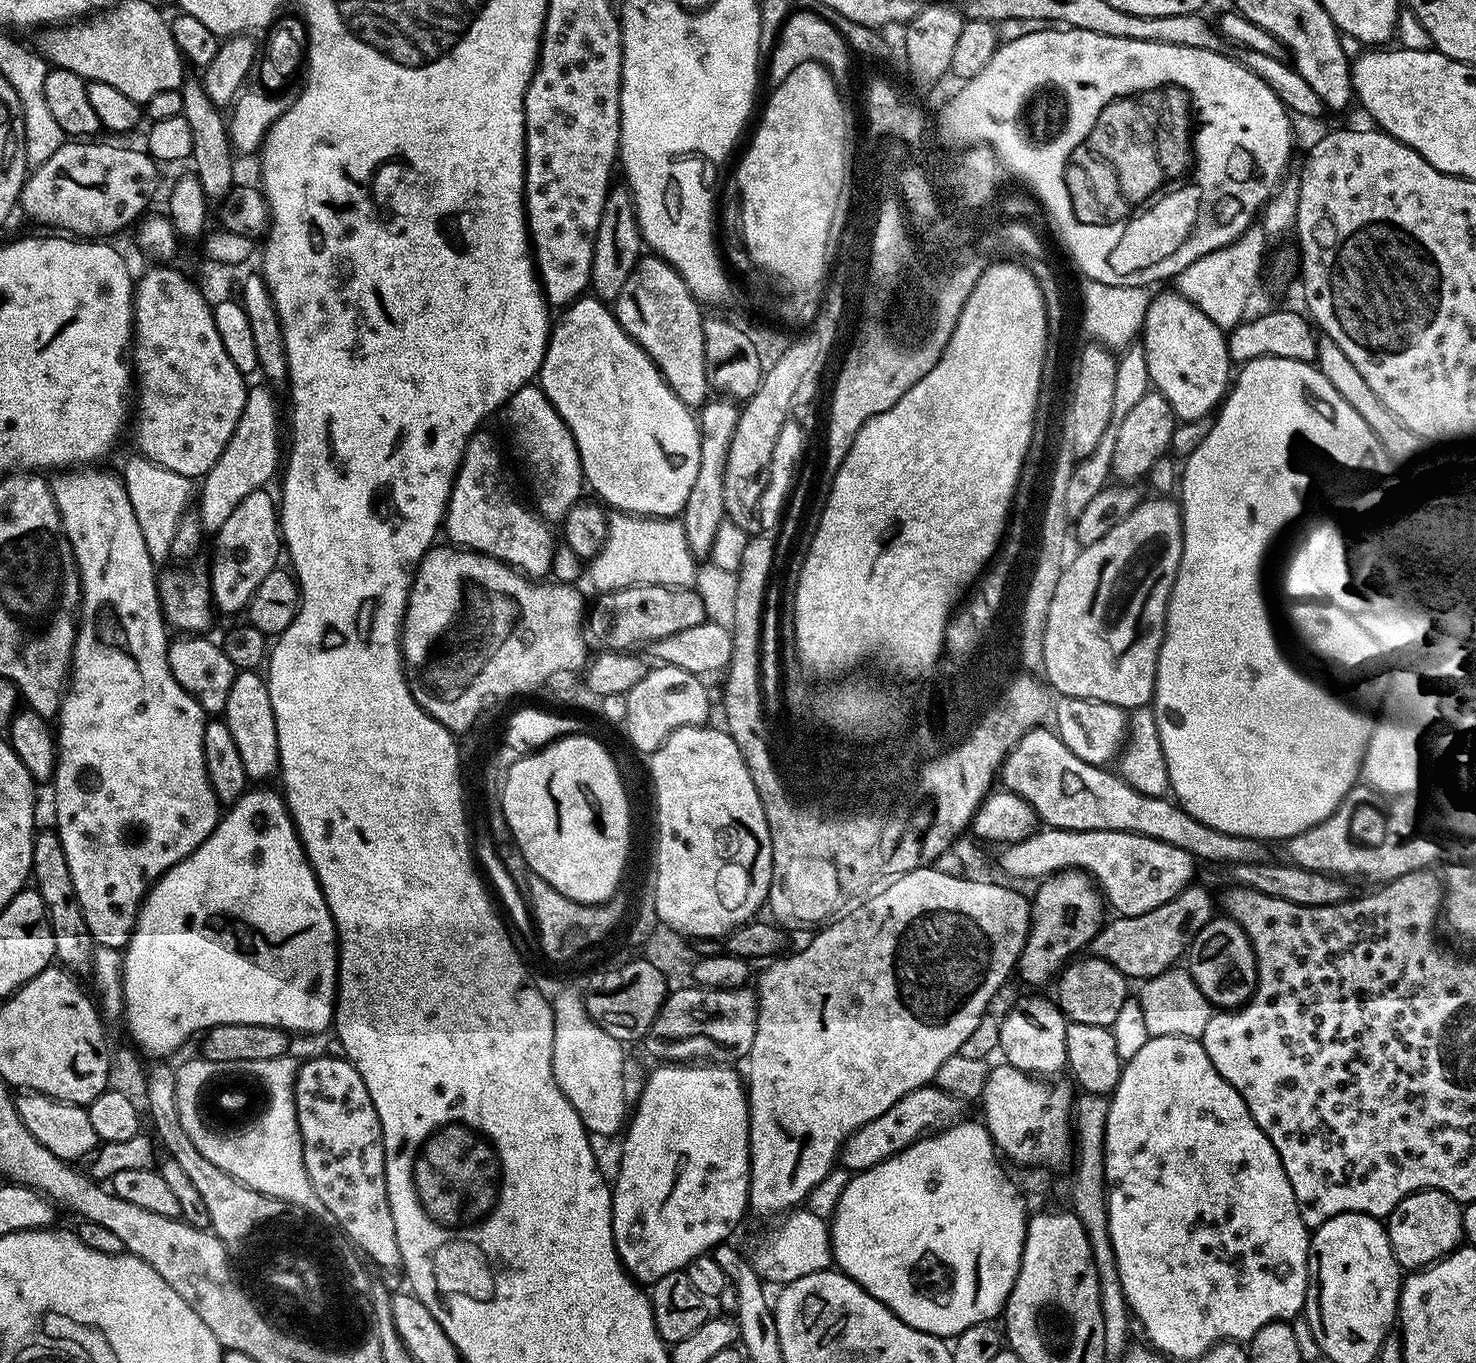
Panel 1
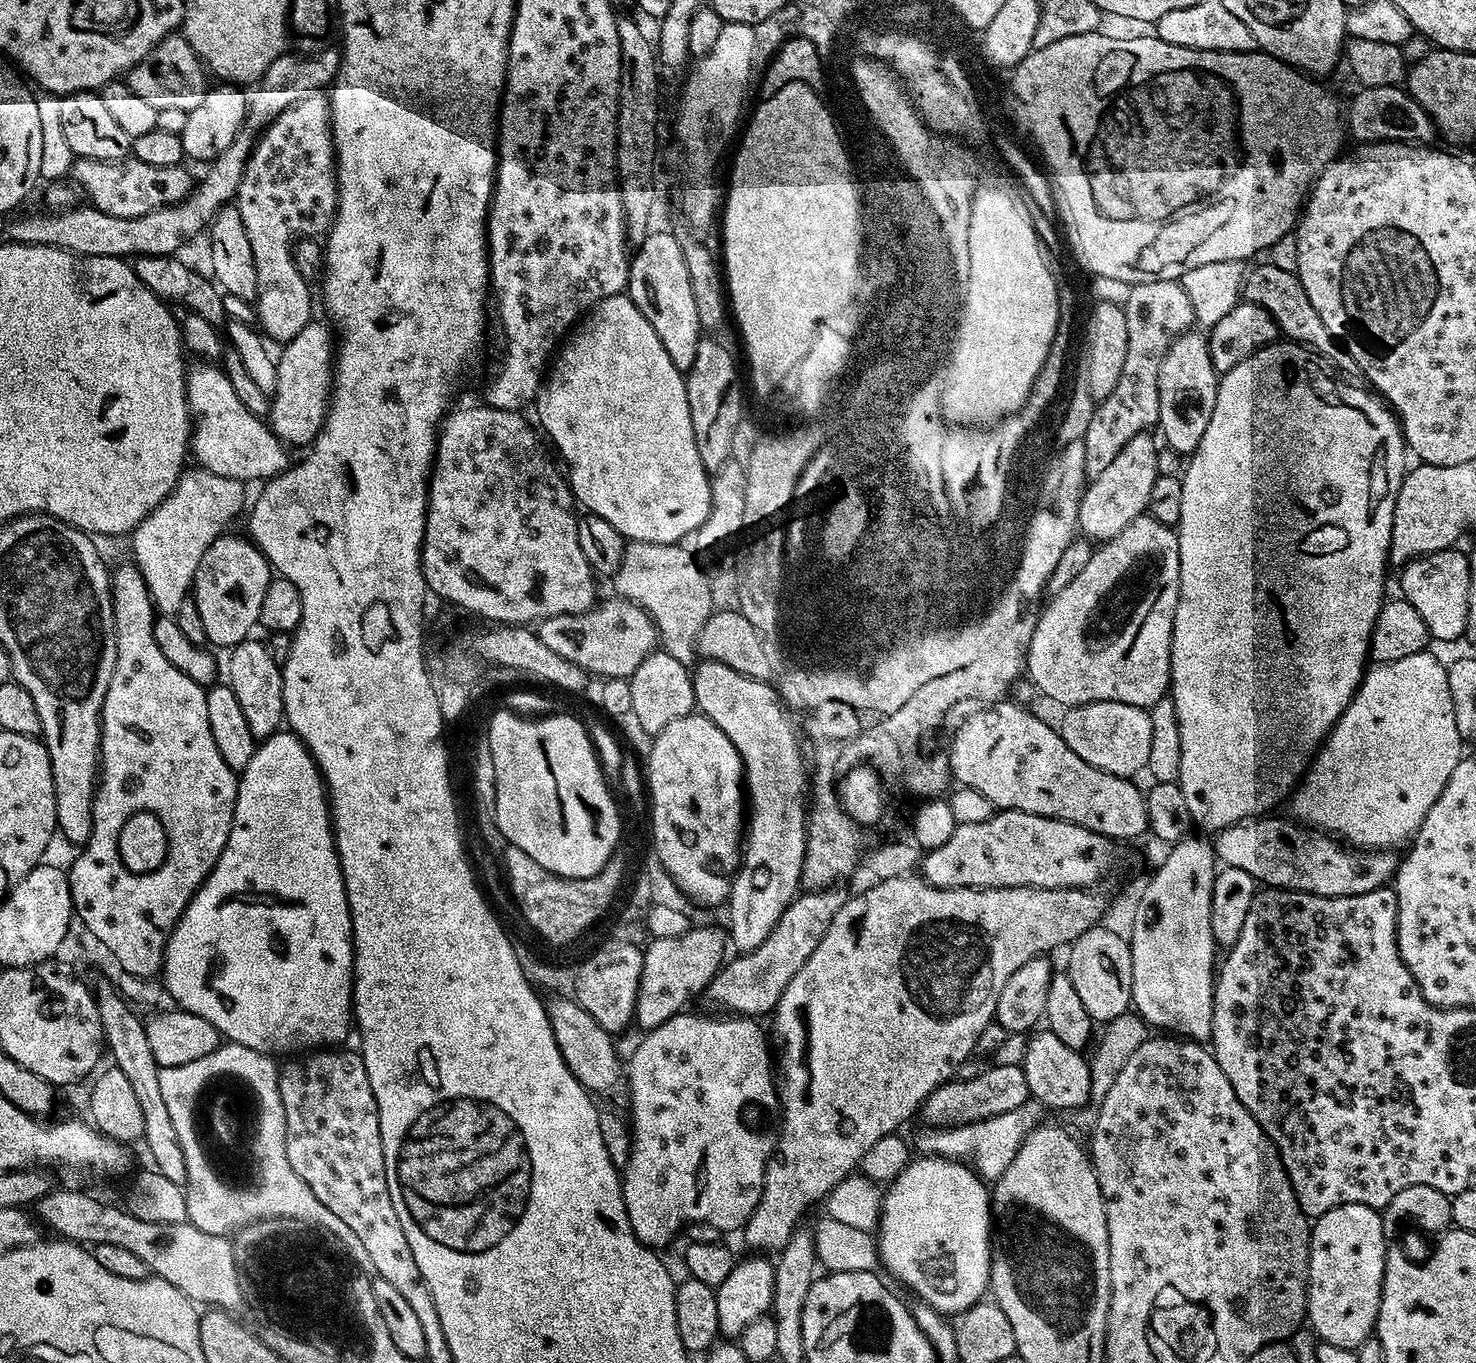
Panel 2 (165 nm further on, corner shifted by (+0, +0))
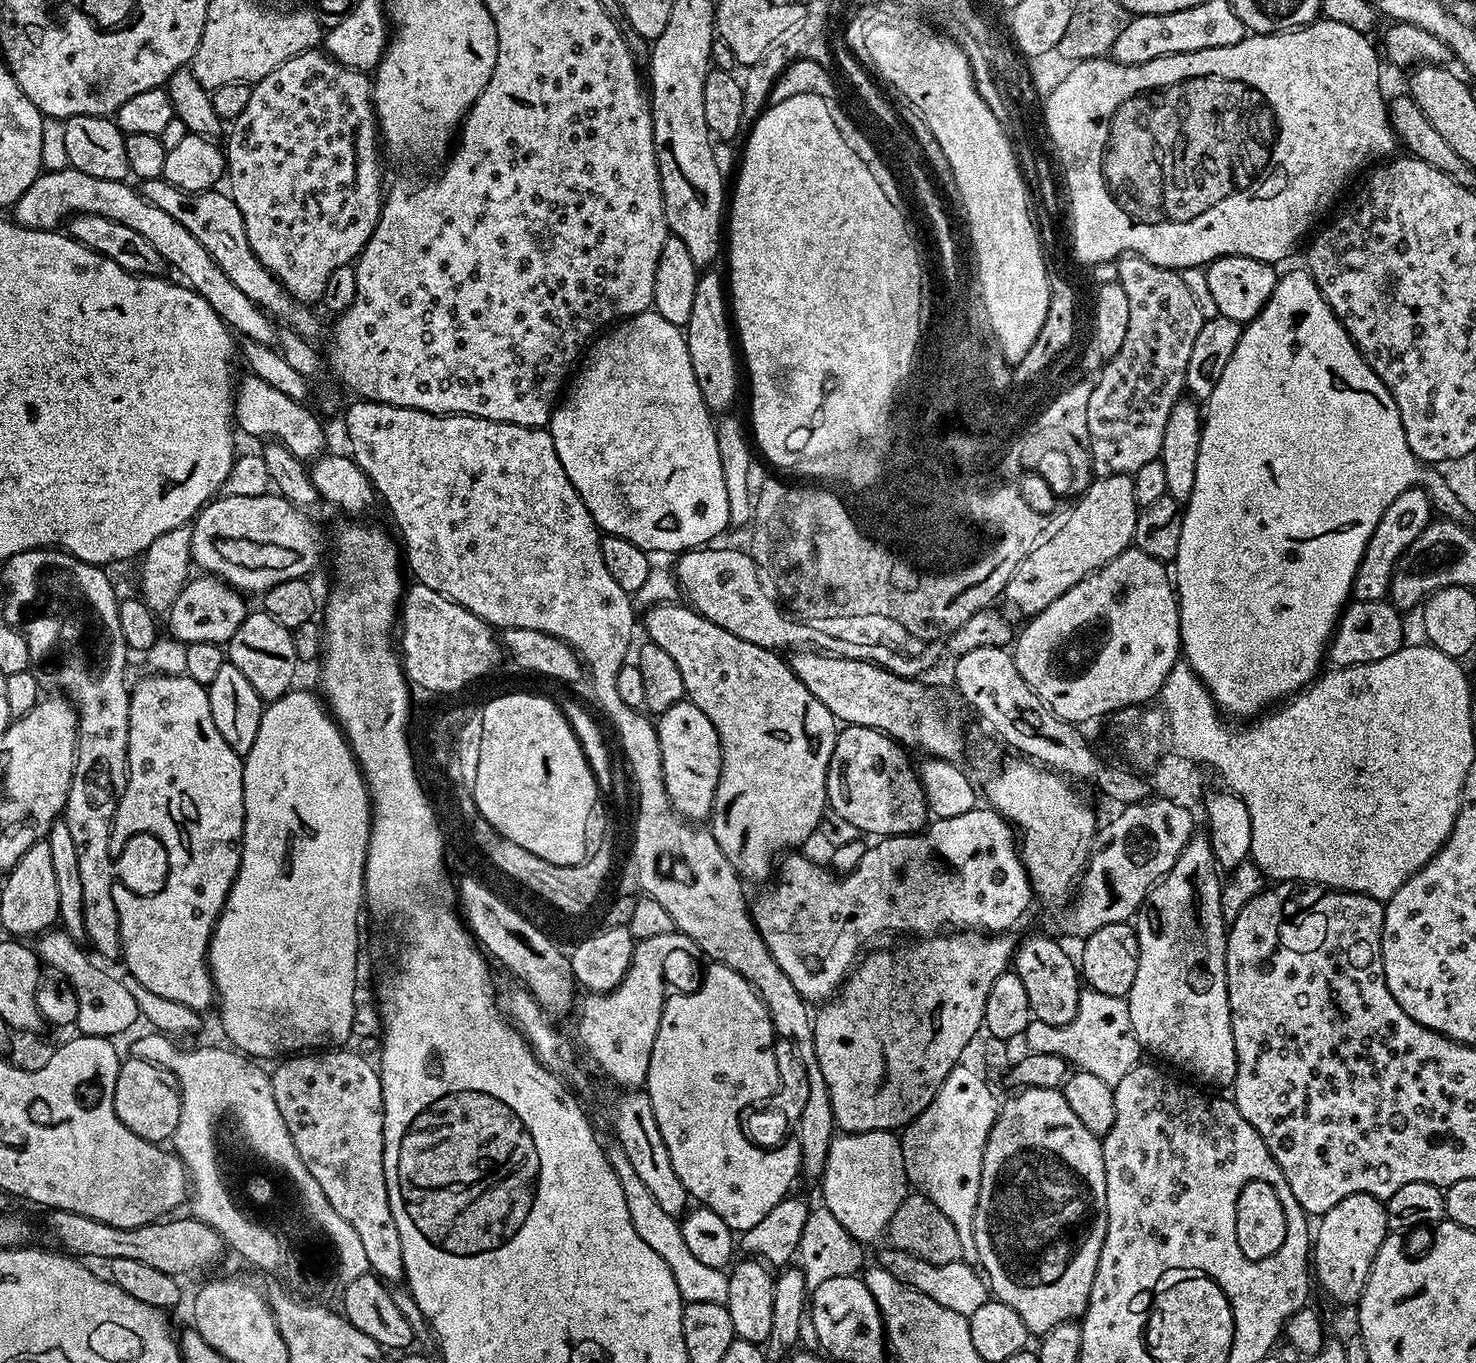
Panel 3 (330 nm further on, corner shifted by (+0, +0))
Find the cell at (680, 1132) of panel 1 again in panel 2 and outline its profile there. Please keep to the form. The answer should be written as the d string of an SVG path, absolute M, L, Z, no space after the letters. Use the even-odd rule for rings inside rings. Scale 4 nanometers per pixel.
M685 1010L678 1016L672 1016L662 1026L645 1031L644 1041L632 1052L632 1057L626 1060L626 1084L632 1087L632 1124L630 1120L630 1135L632 1150L628 1153L628 1165L622 1169L624 1185L624 1205L630 1218L630 1226L640 1243L647 1244L653 1250L660 1250L663 1244L668 1244L685 1226L704 1222L723 1230L743 1229L752 1217L752 1212L758 1206L760 1195L764 1189L764 1175L768 1169L768 1159L774 1151L774 1140L764 1140L764 1136L752 1136L748 1128L742 1127L742 1106L750 1102L763 1105L774 1096L774 1060L770 1055L770 1040L759 1028L755 1019L735 1014L724 1014L715 1020L712 1016L691 1016L691 1011Z

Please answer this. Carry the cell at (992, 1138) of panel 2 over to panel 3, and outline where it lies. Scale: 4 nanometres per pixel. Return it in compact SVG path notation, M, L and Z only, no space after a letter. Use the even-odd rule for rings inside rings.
M960 1063L956 1064L940 1084L935 1099L928 1104L926 1110L905 1125L900 1134L903 1165L909 1185L917 1193L928 1197L942 1210L942 1214L946 1214L946 1218L950 1218L950 1222L954 1222L954 1230L958 1230L960 1251L964 1254L972 1254L976 1251L974 1214L981 1182L982 1154L985 1152L990 1130L999 1116L1000 1102L999 1099L996 1100L990 1087L992 1087L991 1083L983 1075L965 1069Z

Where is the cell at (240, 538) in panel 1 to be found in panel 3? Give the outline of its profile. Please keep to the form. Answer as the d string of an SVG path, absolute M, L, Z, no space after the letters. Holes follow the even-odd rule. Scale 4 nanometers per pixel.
M200 574L197 580L196 577L189 579L178 598L174 598L174 602L168 607L167 635L187 645L198 642L227 645L228 639L238 630L238 626L242 626L250 611L249 605L244 605L240 596L243 595L232 585L224 583L219 576Z

